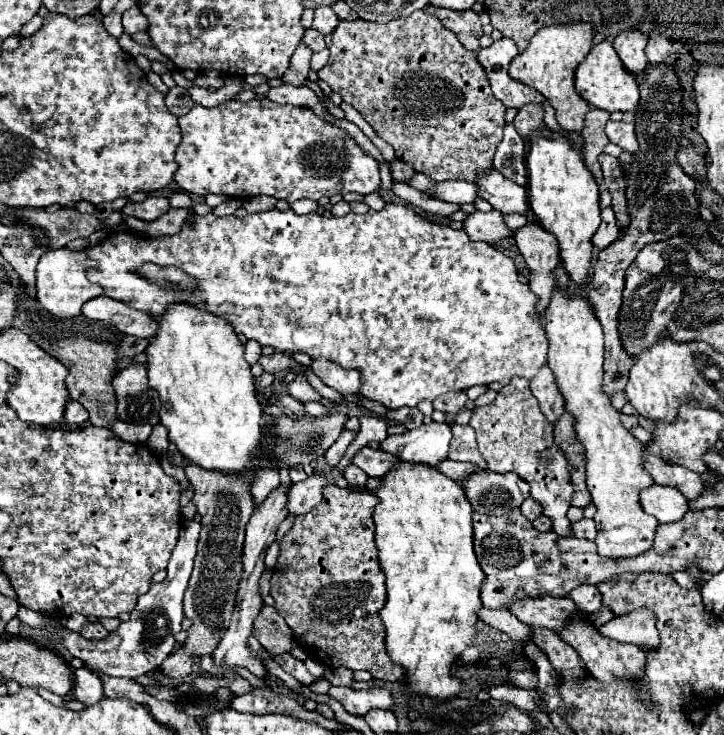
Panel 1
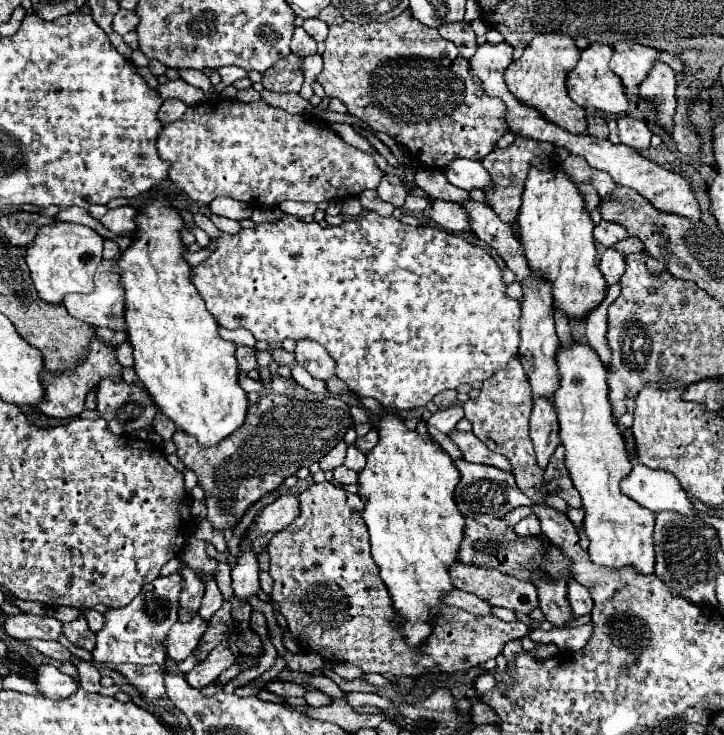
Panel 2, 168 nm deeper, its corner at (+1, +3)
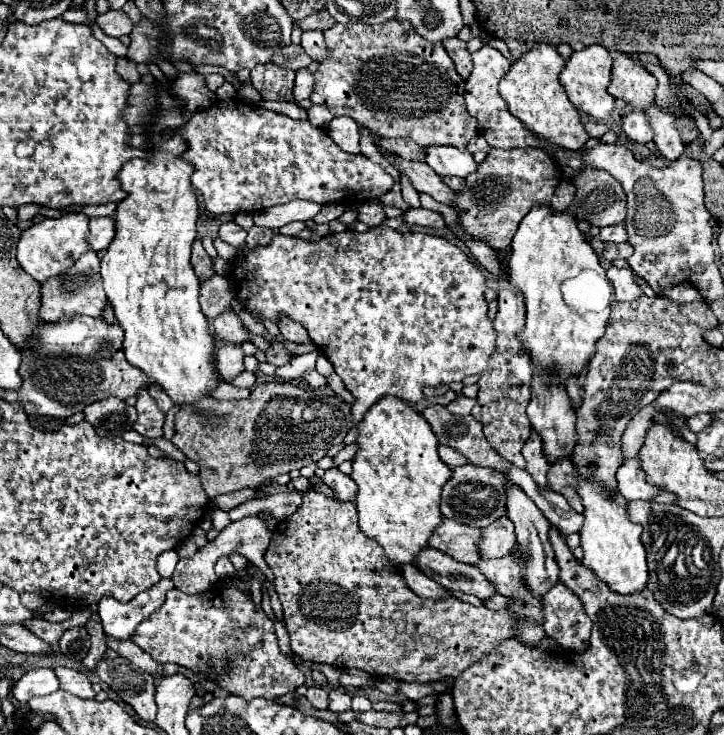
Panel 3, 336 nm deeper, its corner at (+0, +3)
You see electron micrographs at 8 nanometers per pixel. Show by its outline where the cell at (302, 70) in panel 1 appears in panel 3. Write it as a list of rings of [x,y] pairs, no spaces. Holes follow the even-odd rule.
[[[273,62],[255,66],[251,70],[251,84],[261,92],[265,100],[293,100],[295,72]]]

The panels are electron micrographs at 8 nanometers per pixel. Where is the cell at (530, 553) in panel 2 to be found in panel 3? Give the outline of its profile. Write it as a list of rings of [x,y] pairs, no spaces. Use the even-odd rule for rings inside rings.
[[[445,520],[439,528],[437,534],[429,540],[429,546],[449,554],[455,560],[467,562],[467,564],[479,564],[483,562],[479,542],[481,542],[483,530],[481,528],[471,528],[453,520]]]

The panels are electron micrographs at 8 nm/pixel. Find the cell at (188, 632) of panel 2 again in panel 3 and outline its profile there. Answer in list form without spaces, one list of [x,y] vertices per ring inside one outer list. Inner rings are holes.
[[[217,580],[211,590],[207,590],[205,594],[197,594],[197,596],[189,596],[173,588],[167,594],[167,600],[161,606],[161,610],[157,610],[153,618],[137,626],[137,634],[133,634],[133,642],[139,648],[143,648],[147,654],[157,658],[157,662],[163,662],[163,664],[175,662],[175,664],[187,666],[194,672],[205,674],[209,680],[217,681],[221,684],[221,688],[241,698],[261,696],[267,700],[275,700],[287,692],[293,692],[297,686],[305,682],[303,672],[289,658],[285,658],[285,654],[281,654],[277,646],[273,622],[265,616],[261,608],[259,610],[255,608],[251,596],[239,592],[233,580]]]

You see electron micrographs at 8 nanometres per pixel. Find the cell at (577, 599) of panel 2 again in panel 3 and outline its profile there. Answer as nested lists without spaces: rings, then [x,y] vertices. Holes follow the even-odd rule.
[[[559,582],[541,602],[545,612],[543,630],[547,636],[555,638],[565,650],[585,652],[593,622],[587,616],[579,596]]]

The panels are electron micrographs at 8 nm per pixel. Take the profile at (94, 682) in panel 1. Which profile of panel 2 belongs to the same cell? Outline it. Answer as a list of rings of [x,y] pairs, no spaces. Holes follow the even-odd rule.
[[[42,664],[38,670],[36,670],[36,676],[34,676],[34,682],[36,682],[36,688],[42,696],[46,698],[54,698],[54,700],[64,700],[68,698],[72,692],[78,690],[78,684],[62,674],[56,666],[52,664]]]

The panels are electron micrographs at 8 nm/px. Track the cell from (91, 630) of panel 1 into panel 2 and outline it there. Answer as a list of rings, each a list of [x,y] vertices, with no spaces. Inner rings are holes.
[[[76,618],[74,622],[64,624],[64,636],[72,644],[76,644],[80,648],[86,648],[86,650],[94,650],[94,646],[96,646],[96,634],[90,632],[84,618]]]

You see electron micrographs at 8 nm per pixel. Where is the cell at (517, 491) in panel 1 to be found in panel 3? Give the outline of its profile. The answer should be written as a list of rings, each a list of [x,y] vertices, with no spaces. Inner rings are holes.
[[[473,464],[453,468],[451,480],[443,486],[441,512],[445,518],[451,518],[451,520],[467,524],[467,526],[479,526],[479,528],[489,526],[493,520],[507,514],[505,476],[501,476],[501,472],[497,472],[493,468],[481,468],[481,466],[473,466]]]

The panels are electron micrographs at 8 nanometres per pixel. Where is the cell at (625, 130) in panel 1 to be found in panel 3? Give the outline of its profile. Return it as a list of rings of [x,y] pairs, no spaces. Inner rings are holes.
[[[633,110],[631,114],[625,116],[625,120],[623,120],[623,132],[633,142],[639,142],[639,144],[647,144],[649,140],[653,140],[653,130],[651,130],[651,126],[645,120],[641,110]]]

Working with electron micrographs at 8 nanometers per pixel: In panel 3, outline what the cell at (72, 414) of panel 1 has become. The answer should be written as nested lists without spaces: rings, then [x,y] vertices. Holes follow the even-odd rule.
[[[81,316],[73,320],[41,324],[33,348],[23,348],[21,390],[1,394],[7,402],[19,402],[27,414],[69,418],[83,412],[85,406],[117,396],[127,400],[137,390],[149,384],[149,378],[131,366],[123,354],[123,330],[117,324],[107,324],[103,318]]]

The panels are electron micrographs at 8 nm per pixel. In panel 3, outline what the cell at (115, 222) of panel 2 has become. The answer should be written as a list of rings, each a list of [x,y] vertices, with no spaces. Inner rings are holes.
[[[99,216],[99,218],[91,218],[89,222],[89,242],[93,242],[93,250],[103,250],[107,248],[113,238],[115,238],[115,220],[111,216]]]

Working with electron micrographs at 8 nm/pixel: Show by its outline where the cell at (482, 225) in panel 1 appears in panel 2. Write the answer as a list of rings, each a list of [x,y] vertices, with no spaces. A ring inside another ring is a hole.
[[[430,200],[430,206],[422,212],[426,218],[434,220],[440,228],[448,232],[466,232],[470,230],[468,224],[468,214],[462,206],[456,202],[446,202],[446,200]]]

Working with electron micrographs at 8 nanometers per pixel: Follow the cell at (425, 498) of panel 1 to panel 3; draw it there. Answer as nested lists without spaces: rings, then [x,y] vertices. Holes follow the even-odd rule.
[[[385,396],[371,406],[363,422],[359,422],[357,444],[359,444],[359,452],[353,458],[351,476],[359,486],[355,498],[359,510],[359,526],[367,538],[383,546],[391,566],[395,570],[401,570],[405,564],[415,564],[417,556],[425,548],[429,548],[429,538],[433,536],[435,528],[439,528],[443,522],[443,514],[439,510],[441,490],[445,482],[451,478],[451,468],[439,458],[437,436],[433,434],[425,418],[417,414],[413,406],[393,396]]]

